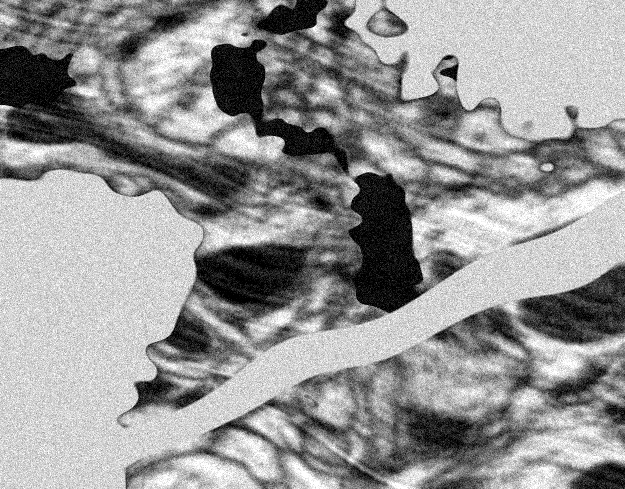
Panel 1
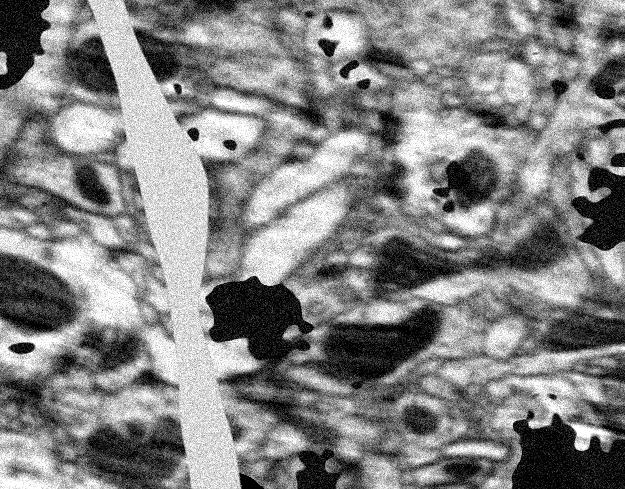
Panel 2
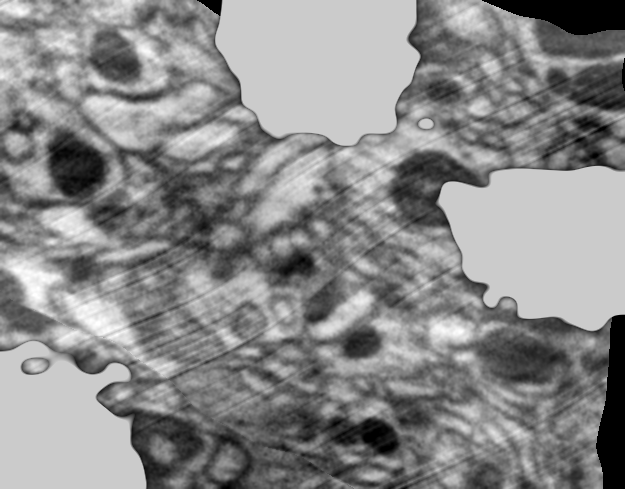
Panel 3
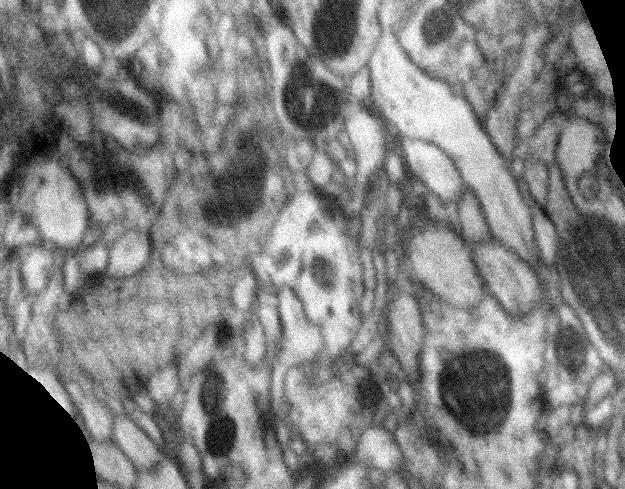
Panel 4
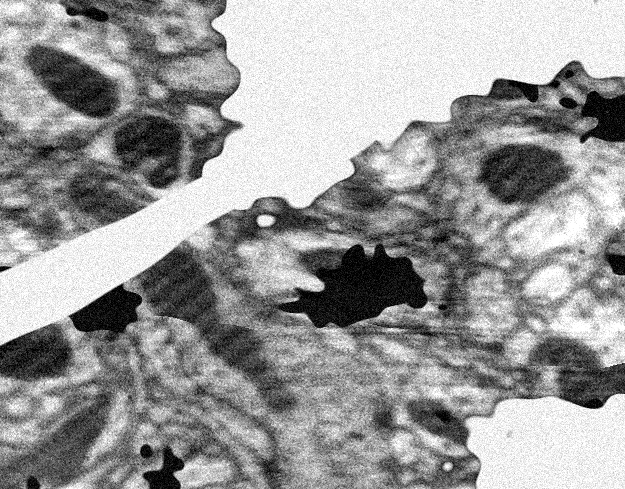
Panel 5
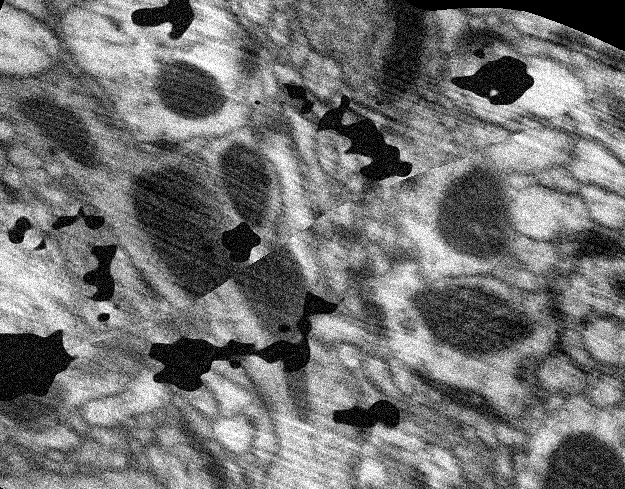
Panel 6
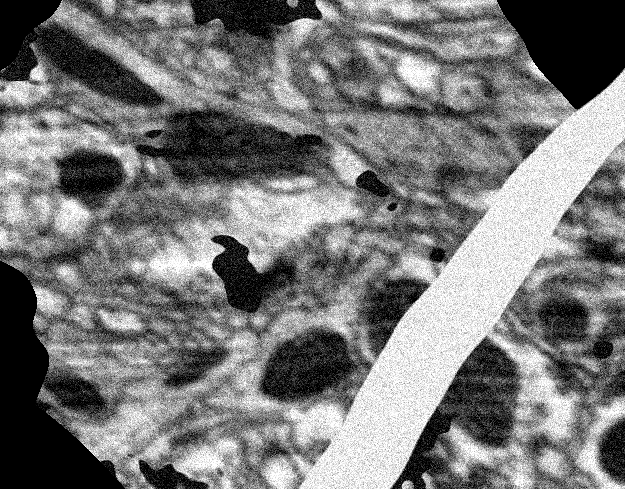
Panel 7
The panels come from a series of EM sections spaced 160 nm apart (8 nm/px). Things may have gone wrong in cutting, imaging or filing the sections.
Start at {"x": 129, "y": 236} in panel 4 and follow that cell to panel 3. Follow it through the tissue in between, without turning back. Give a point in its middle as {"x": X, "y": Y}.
{"x": 229, "y": 463}

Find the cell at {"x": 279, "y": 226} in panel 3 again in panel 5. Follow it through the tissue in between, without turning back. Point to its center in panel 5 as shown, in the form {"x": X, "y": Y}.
{"x": 405, "y": 162}

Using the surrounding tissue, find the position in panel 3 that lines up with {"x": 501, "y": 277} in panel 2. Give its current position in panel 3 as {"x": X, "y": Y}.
{"x": 440, "y": 291}

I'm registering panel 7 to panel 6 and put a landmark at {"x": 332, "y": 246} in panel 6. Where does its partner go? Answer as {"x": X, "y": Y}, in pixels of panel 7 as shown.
{"x": 290, "y": 224}

